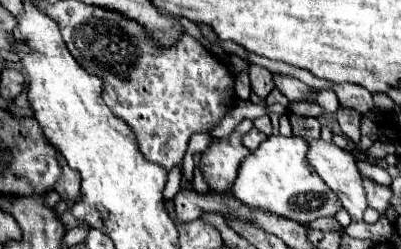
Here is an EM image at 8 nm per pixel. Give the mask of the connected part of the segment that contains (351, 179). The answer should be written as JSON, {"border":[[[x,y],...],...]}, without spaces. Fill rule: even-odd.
{"border":[[[311,139],[309,145],[311,147],[307,159],[311,167],[337,193],[343,209],[351,215],[351,219],[363,221],[363,213],[367,209],[367,193],[355,157],[333,143],[325,143],[323,139]]]}

